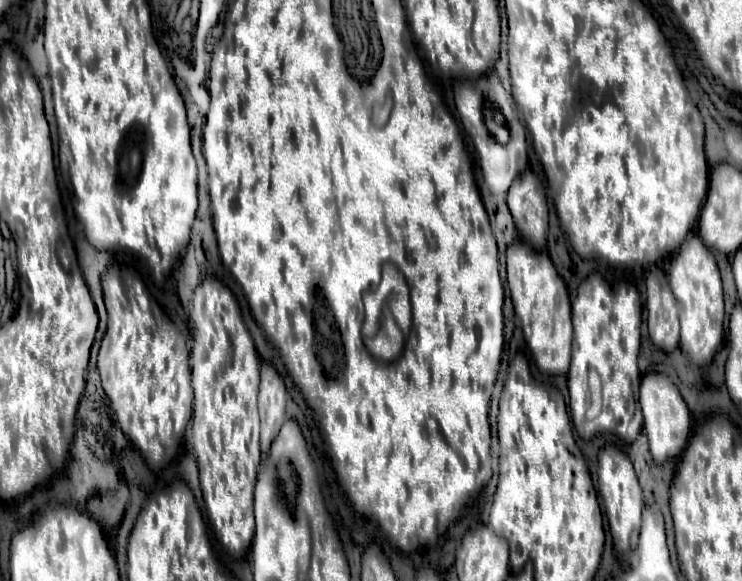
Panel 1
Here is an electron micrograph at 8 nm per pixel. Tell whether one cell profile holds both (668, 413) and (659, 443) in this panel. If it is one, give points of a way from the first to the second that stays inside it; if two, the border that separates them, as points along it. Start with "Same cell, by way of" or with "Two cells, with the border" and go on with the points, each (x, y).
Same cell, by way of (660, 444)

